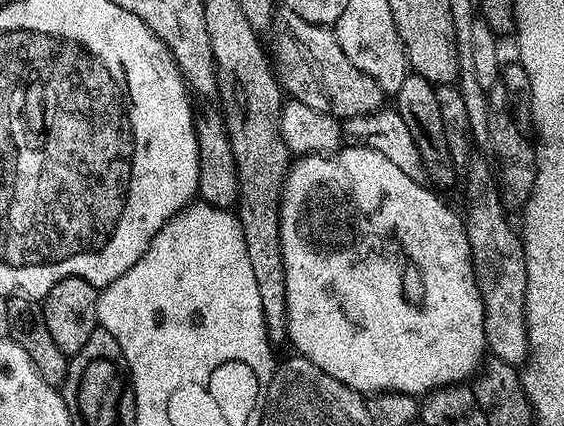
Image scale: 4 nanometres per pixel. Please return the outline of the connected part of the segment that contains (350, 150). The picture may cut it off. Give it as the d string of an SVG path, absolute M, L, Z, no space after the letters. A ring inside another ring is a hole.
M347 145L334 155L296 158L283 183L279 228L287 278L287 337L290 346L295 346L302 358L313 361L317 369L329 373L329 377L337 377L341 385L349 385L349 389L358 391L364 397L385 391L423 397L437 387L462 384L480 370L485 359L487 337L483 324L483 302L475 280L464 216L460 212L458 215L449 204L442 203L427 185L413 181L413 177L405 177L405 173L401 173L401 169L397 169L397 165L393 165L393 161L387 160L382 153L377 153L377 149Z

